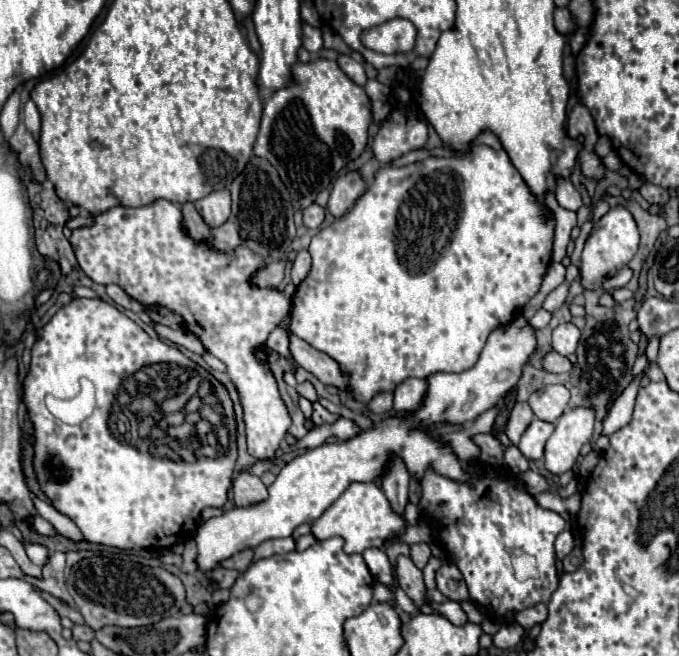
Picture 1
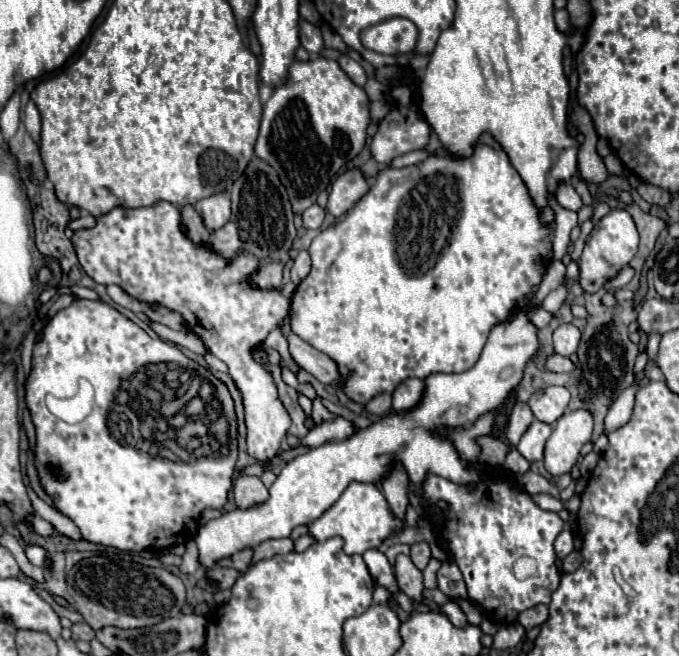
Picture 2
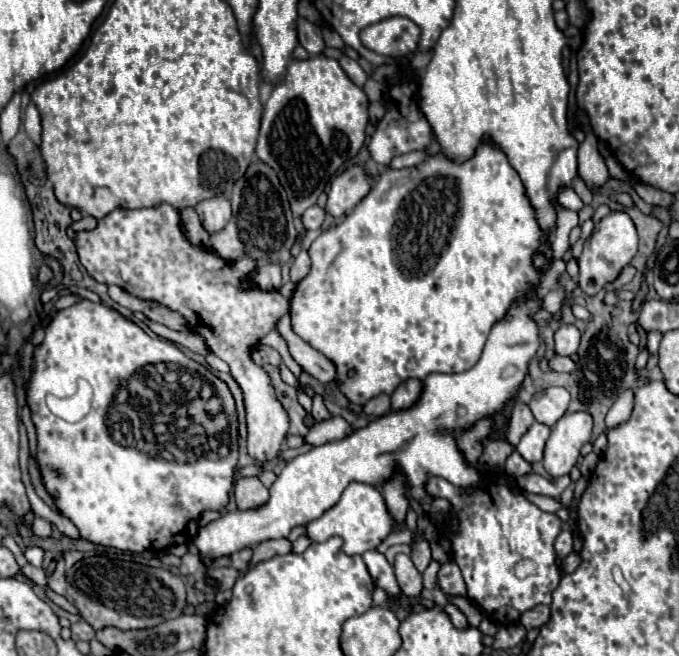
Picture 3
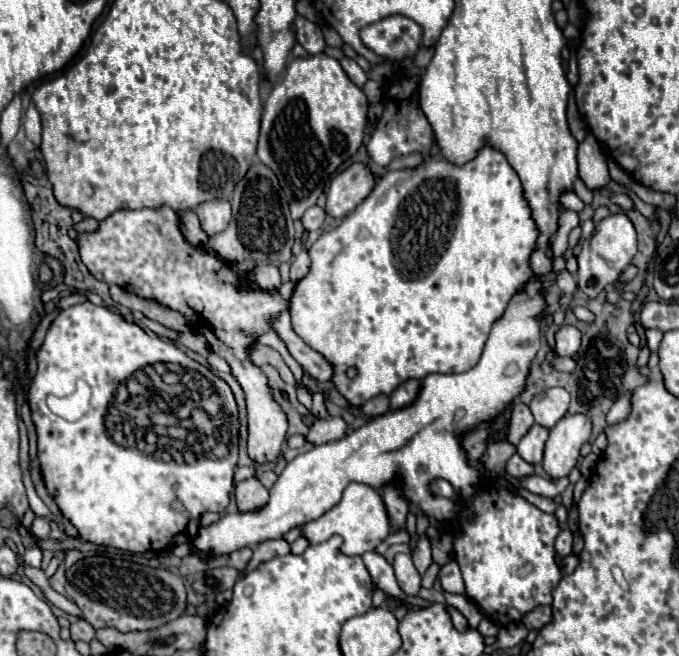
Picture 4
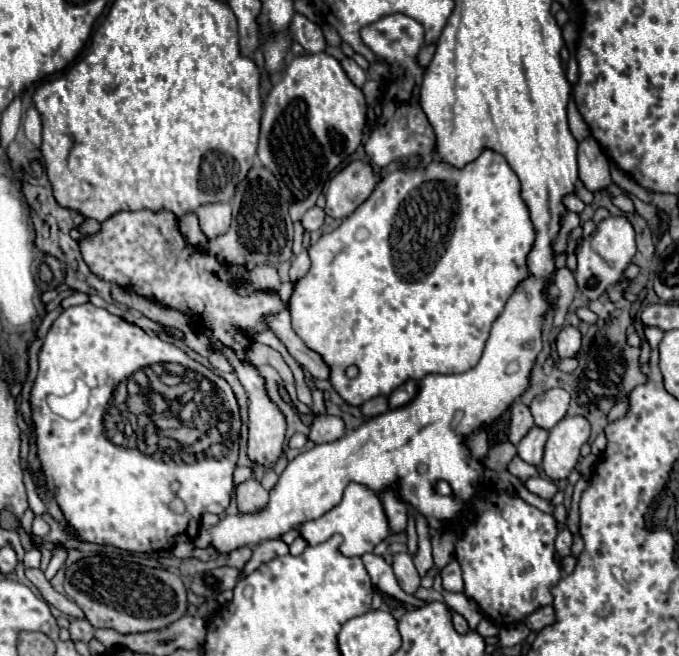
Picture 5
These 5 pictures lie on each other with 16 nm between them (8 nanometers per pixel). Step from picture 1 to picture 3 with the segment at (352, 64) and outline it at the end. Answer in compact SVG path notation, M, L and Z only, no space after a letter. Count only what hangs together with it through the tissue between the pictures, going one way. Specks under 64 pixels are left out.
M342 56L340 60L340 66L342 66L342 70L348 74L348 78L356 84L356 86L364 86L364 82L366 82L366 72L362 70L362 66L356 62L356 60L352 60L352 58L348 58L348 56Z

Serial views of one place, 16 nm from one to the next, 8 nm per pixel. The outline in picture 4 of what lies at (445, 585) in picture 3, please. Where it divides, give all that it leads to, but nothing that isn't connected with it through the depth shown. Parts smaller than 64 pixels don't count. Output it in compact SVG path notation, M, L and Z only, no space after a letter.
M452 560L448 564L444 564L438 572L438 578L440 578L440 586L444 592L450 592L450 594L464 594L464 580L462 580L462 572L460 572L460 566Z

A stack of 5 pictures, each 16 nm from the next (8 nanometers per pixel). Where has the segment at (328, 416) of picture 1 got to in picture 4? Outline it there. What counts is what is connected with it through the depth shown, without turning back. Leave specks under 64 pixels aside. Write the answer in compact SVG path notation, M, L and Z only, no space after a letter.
M313 392L312 394L312 408L311 412L315 418L324 418L329 414L327 412L326 406L324 405L324 396L320 392Z

